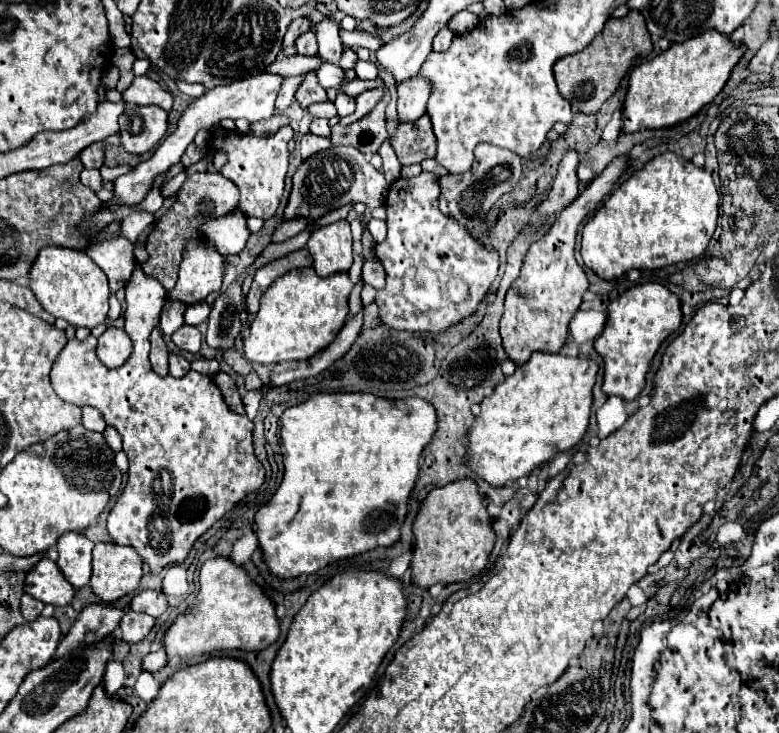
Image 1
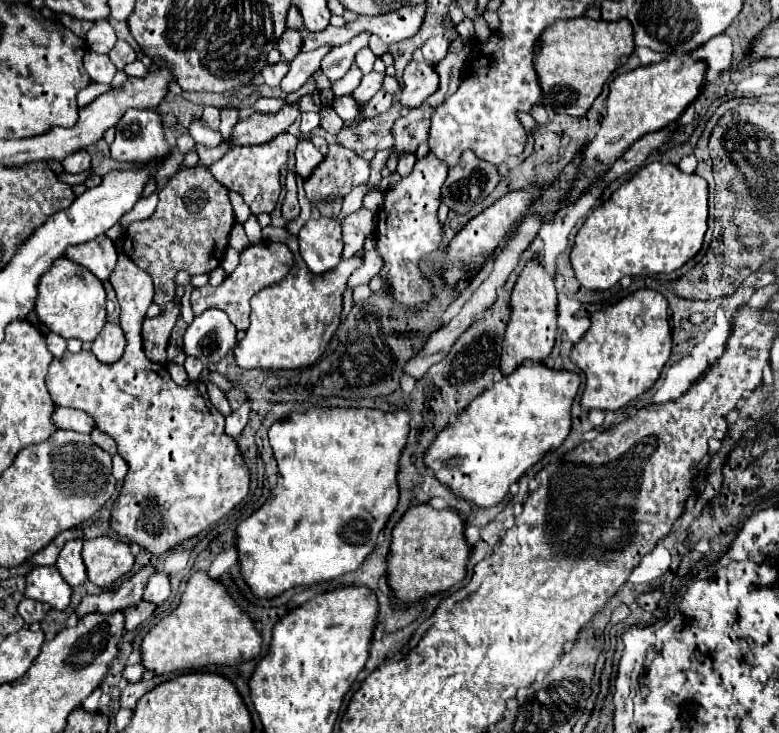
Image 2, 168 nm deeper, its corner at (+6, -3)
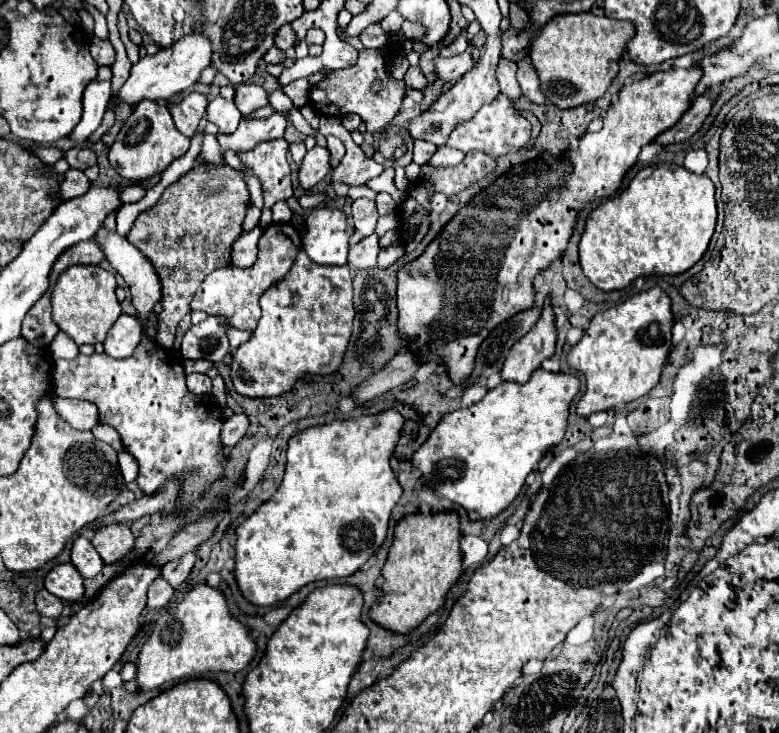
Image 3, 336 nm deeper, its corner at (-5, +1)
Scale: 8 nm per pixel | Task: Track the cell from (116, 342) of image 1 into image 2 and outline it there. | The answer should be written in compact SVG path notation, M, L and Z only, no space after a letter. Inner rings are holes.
M106 322L98 338L92 342L92 352L102 364L112 364L120 360L120 356L124 354L124 346L126 346L126 340L120 324Z

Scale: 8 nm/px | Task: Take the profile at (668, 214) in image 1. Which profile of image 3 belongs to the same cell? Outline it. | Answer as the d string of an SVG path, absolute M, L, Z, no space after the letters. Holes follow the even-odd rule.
M663 162L643 168L631 184L613 200L601 202L591 210L579 242L579 260L583 274L601 290L623 290L637 276L683 274L705 254L717 224L715 186L705 174L693 174L683 166Z

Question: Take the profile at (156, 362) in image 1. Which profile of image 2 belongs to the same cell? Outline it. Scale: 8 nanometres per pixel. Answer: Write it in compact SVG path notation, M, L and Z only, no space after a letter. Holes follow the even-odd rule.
M186 168L178 172L162 190L156 212L140 222L132 222L126 230L122 248L124 254L154 280L154 302L162 308L156 318L145 318L142 323L144 352L150 360L166 364L166 344L176 318L180 316L180 302L176 302L174 276L184 270L188 274L210 274L222 264L228 248L228 234L234 226L234 210L228 190L206 168Z

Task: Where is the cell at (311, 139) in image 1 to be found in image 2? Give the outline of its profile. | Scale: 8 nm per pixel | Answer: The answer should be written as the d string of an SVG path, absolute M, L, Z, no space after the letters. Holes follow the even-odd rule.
M300 140L294 156L296 156L296 172L302 180L306 180L314 172L314 168L324 160L320 150L310 140Z

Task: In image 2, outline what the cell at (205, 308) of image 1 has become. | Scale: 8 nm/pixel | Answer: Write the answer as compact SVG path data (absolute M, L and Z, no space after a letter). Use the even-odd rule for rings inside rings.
M262 240L258 244L250 244L248 248L242 250L238 268L232 274L228 274L220 286L214 288L214 286L206 284L202 288L194 288L192 290L190 304L194 314L200 316L208 308L220 308L220 310L224 310L228 314L228 318L232 320L232 324L238 330L246 330L248 324L250 324L250 298L258 290L262 290L264 286L270 286L270 284L276 284L278 280L282 280L288 274L288 270L292 268L292 262L294 262L292 252L282 242Z

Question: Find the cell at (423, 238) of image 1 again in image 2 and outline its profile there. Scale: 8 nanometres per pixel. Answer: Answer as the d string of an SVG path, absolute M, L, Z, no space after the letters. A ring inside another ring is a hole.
M430 152L428 156L416 160L412 172L402 178L400 184L386 192L386 202L378 212L376 250L384 258L380 276L388 282L396 300L412 308L428 302L432 296L430 282L418 270L418 260L438 250L442 240L442 226L436 218L436 210L440 206L440 188L446 180L446 174L448 164Z

